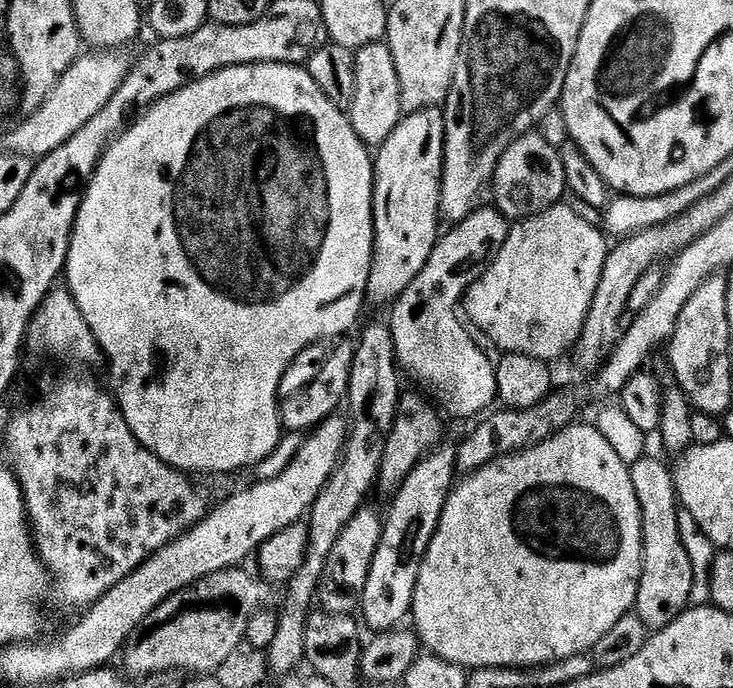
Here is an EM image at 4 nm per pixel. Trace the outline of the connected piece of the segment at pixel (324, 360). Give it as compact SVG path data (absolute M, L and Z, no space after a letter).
M313 346L300 353L295 362L288 368L288 372L280 383L280 419L285 429L293 428L300 432L303 428L315 429L333 415L332 411L348 396L349 388L349 361L343 360L336 352L323 352L323 347Z

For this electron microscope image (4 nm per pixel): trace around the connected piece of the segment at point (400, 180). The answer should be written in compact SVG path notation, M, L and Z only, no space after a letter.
M433 106L409 112L403 118L405 120L379 145L373 161L378 169L376 200L379 200L374 216L379 219L366 296L376 304L395 301L407 290L426 266L442 235L440 183L444 166L444 114Z

